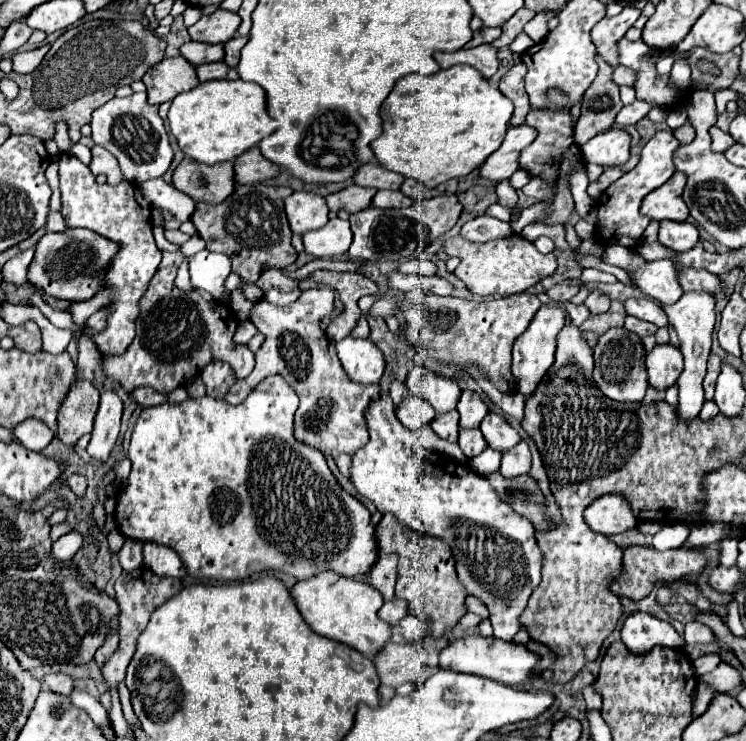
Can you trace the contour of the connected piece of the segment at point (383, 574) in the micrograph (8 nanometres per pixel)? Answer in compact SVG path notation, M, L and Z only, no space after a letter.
M376 562L374 570L370 572L370 586L374 586L384 600L394 598L394 586L396 586L396 570L398 562Z

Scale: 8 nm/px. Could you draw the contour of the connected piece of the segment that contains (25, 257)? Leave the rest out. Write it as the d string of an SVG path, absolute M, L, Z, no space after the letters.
M28 248L20 254L16 254L14 258L10 258L4 268L2 268L2 274L4 274L4 280L8 282L14 282L16 286L22 286L22 284L28 284L26 280L26 270L28 270L28 264L32 262L32 256L34 256L35 248Z

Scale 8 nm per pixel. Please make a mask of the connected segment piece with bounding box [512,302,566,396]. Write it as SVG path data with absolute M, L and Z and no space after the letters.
M562 302L556 304L542 304L536 312L530 326L524 330L524 334L514 342L514 362L512 362L512 374L518 382L518 392L522 396L528 396L536 390L542 376L548 372L548 368L554 364L554 352L556 352L556 336L566 324L566 308Z

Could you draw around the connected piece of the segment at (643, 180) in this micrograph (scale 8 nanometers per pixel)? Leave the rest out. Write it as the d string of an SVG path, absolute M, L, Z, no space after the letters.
M662 130L656 132L646 146L642 148L642 156L640 162L636 164L636 168L632 168L630 172L626 172L618 182L614 182L598 200L598 226L594 230L594 240L598 240L602 246L626 246L630 250L634 250L638 246L638 242L642 240L642 234L646 230L646 226L650 224L648 216L640 214L640 202L646 194L650 194L652 190L660 188L664 182L670 180L670 176L674 174L674 164L672 164L672 152L678 148L678 140L674 138L674 134L670 130Z

